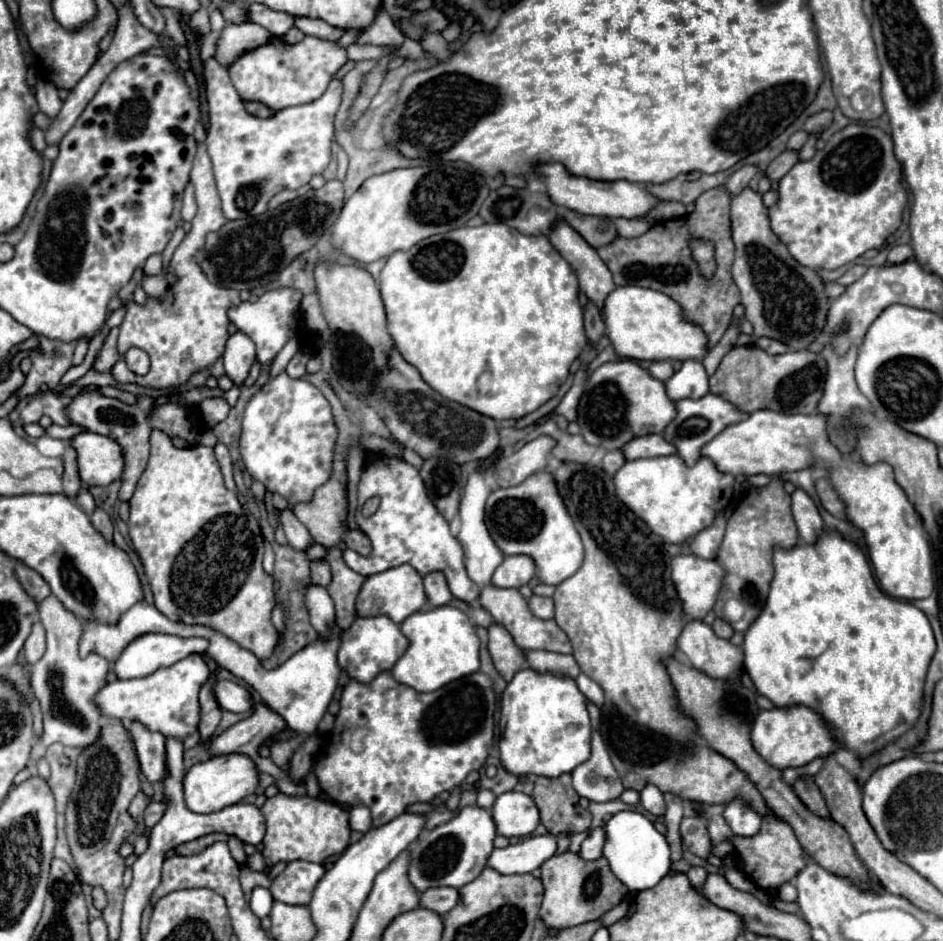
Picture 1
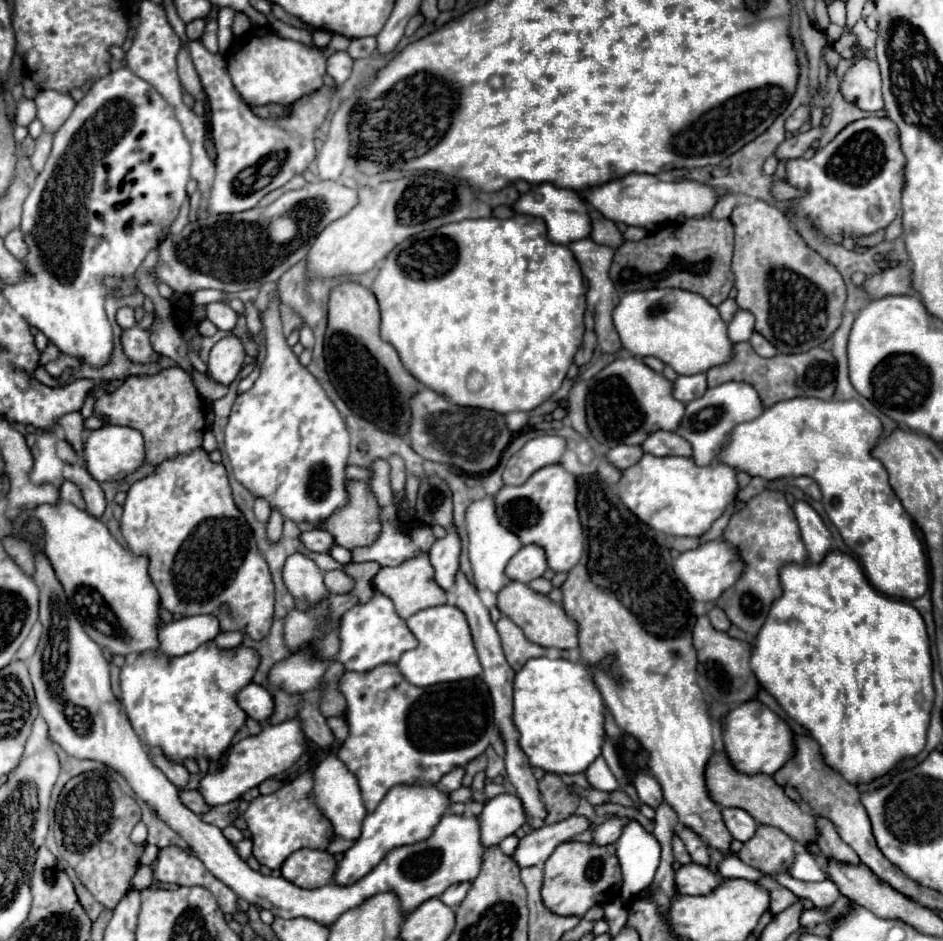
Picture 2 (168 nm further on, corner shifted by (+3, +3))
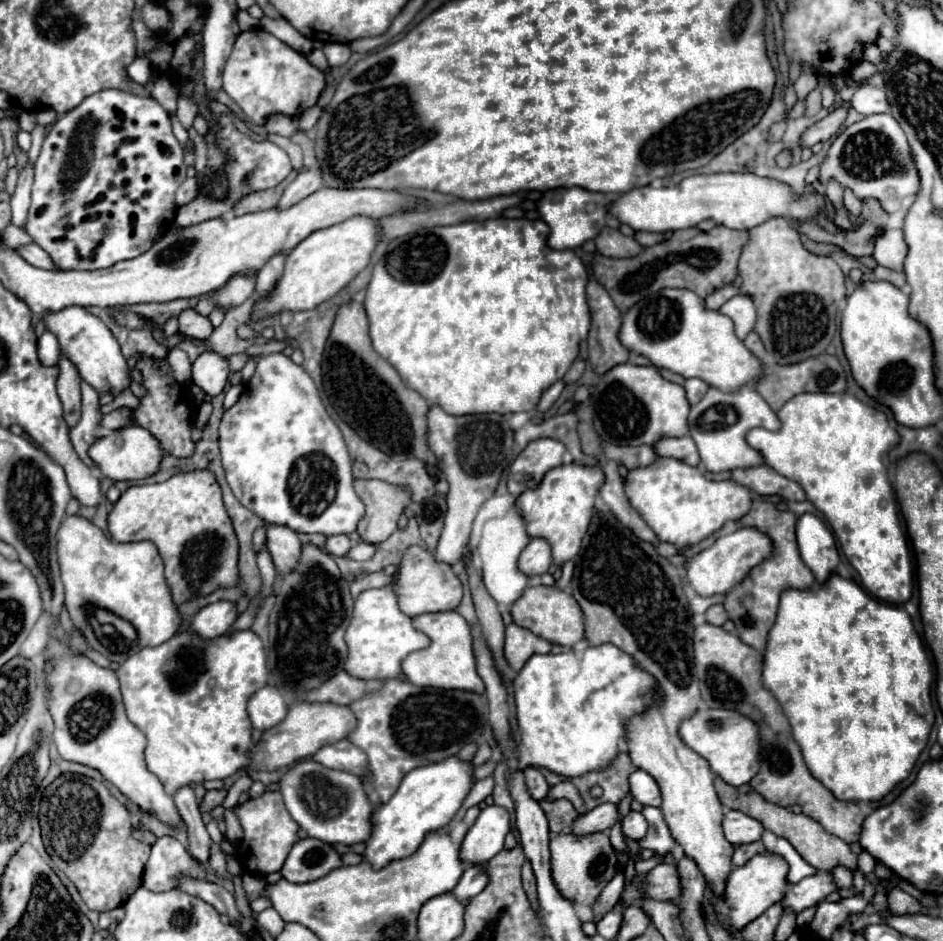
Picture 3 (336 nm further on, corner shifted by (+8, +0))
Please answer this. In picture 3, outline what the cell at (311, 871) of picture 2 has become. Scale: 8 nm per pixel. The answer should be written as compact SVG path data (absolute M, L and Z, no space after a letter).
M309 837L293 845L281 875L291 883L311 883L329 875L337 867L341 867L339 853L333 851L329 843Z

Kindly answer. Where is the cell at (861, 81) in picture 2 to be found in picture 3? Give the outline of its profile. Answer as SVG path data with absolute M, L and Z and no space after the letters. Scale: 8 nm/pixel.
M867 81L857 83L851 105L861 115L875 115L875 113L887 113L889 111L889 101L885 97L885 91L879 91L875 85L871 85Z

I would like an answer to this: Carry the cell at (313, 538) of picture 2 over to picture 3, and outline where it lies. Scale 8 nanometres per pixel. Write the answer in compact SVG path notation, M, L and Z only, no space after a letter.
M331 535L331 537L327 537L327 541L323 545L323 549L329 555L339 555L339 557L345 555L349 551L349 547L351 547L351 541L347 535Z

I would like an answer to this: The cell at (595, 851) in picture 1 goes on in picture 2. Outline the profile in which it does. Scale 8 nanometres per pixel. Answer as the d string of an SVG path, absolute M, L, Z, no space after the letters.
M612 816L612 818L604 820L602 824L594 826L594 844L600 844L600 846L614 844L620 838L622 828L628 822L630 822L630 818L616 818L616 816Z

